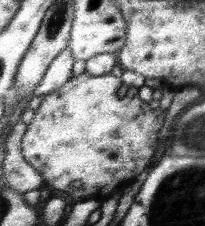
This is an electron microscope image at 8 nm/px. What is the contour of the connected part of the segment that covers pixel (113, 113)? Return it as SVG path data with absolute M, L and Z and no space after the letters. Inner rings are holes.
M85 71L58 91L45 95L41 106L36 110L36 116L24 137L24 154L32 166L43 173L48 186L70 193L66 197L70 198L68 203L73 207L86 198L104 202L118 185L140 175L154 155L158 131L166 127L167 110L160 107L150 109L148 102L138 99L138 90L134 86L123 89L123 80L114 77L111 72L95 76ZM76 181L80 181L82 185L77 190L72 190Z

